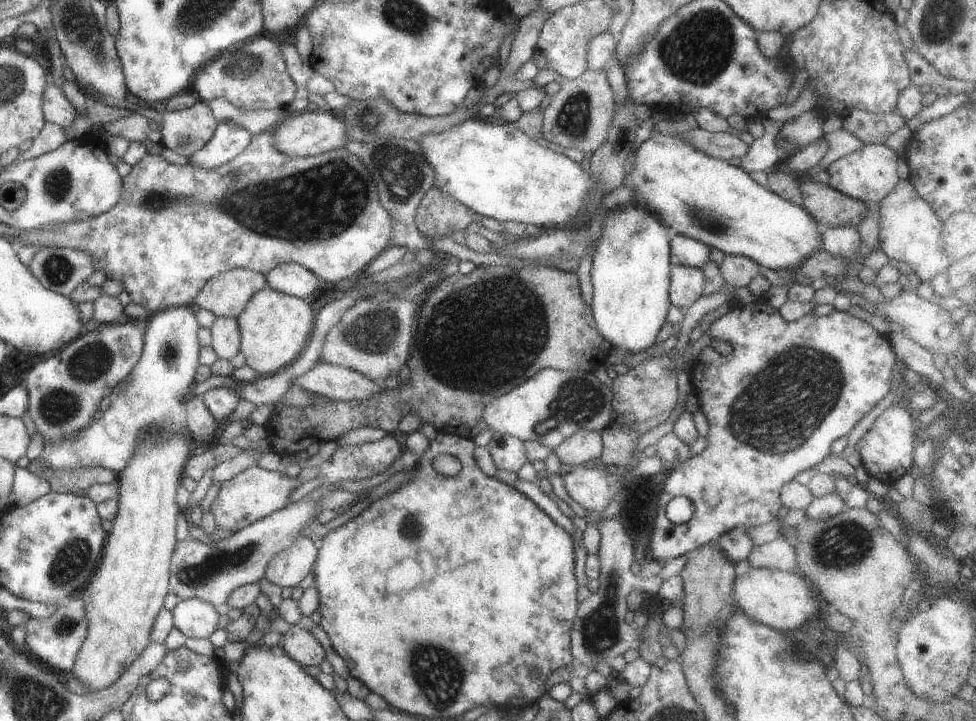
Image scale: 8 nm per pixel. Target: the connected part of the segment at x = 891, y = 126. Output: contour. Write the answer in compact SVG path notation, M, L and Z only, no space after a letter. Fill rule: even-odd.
M852 111L842 120L842 129L857 138L861 143L883 144L905 122L897 113L867 113Z

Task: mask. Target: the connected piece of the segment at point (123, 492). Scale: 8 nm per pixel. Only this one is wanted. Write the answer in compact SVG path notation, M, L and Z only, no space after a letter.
M149 430L149 436L145 436L145 432L139 436L137 440L137 448L133 448L133 454L129 458L129 462L119 470L116 474L116 481L119 490L117 490L117 511L115 518L113 518L112 524L113 529L111 532L106 534L105 544L101 552L101 560L98 562L95 572L91 580L87 582L85 590L82 590L78 595L85 604L85 618L87 618L87 636L77 654L77 660L73 662L73 667L70 669L71 675L75 676L87 690L104 690L110 685L113 685L120 677L123 672L129 667L129 664L141 654L142 650L145 649L149 644L149 632L151 631L151 626L154 624L157 614L162 610L162 601L169 591L168 588L168 576L169 576L169 562L171 560L171 554L173 554L173 548L176 546L175 539L175 527L177 522L177 514L179 513L179 506L177 506L175 500L175 494L177 488L181 485L181 478L183 472L183 466L187 462L186 456L188 455L188 448L191 439L188 435L183 434L159 434L159 442L157 442L157 434L153 430Z

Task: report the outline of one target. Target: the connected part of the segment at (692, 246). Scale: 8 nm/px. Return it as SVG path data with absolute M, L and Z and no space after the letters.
M673 236L669 242L669 264L671 267L685 266L701 270L709 259L708 245L685 236Z

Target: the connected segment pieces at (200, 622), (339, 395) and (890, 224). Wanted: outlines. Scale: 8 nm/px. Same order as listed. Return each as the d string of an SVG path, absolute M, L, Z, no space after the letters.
M197 598L178 601L171 612L172 626L185 637L203 639L217 630L218 609Z
M320 358L308 372L297 378L296 384L308 392L339 401L371 398L383 387L381 383L346 368L332 366Z
M907 179L899 180L895 190L879 201L879 248L888 259L907 264L916 278L937 282L949 268L949 258L941 243L942 222L917 196Z

